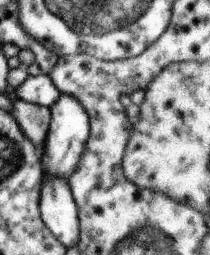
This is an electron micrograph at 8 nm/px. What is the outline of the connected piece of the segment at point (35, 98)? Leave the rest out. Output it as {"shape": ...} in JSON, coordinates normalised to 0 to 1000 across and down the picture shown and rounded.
{"shape":[[[229,294],[133,298],[114,325],[76,345],[76,365],[86,388],[224,424],[243,424],[290,376]]]}

